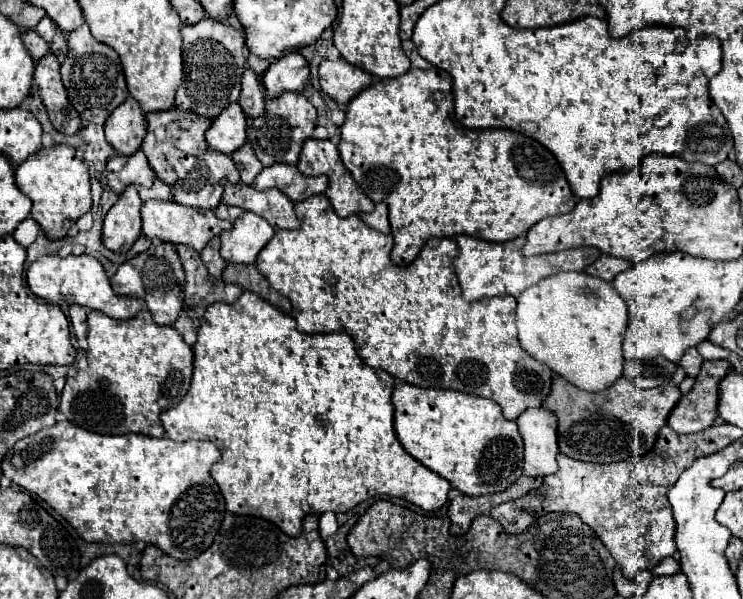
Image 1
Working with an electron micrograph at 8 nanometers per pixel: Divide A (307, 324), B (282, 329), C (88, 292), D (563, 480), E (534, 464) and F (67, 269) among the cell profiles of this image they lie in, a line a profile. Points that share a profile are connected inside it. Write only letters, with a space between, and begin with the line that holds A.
A
B
C F
D
E

